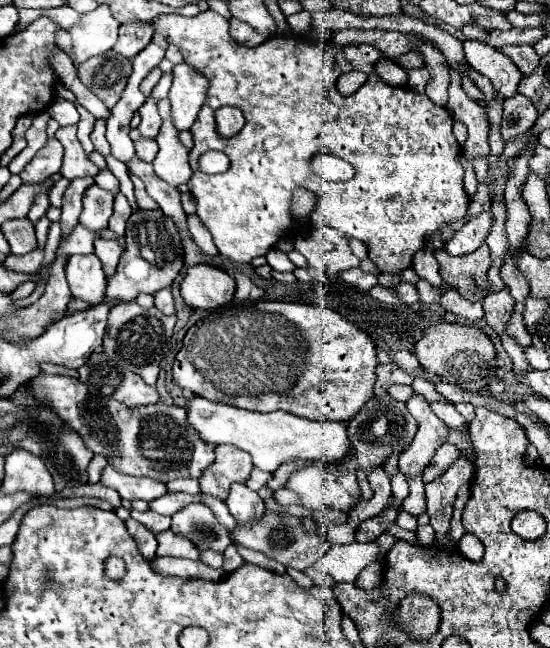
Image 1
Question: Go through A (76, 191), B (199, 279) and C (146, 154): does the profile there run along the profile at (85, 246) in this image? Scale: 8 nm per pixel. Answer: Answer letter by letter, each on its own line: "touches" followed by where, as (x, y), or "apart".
A: touches (71, 231)
B: apart
C: apart

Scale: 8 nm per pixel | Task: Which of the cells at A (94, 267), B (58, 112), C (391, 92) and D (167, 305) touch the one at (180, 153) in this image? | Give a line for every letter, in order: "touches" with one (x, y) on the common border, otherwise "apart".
A: apart
B: apart
C: touches (190, 165)
D: apart

